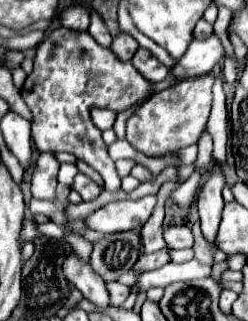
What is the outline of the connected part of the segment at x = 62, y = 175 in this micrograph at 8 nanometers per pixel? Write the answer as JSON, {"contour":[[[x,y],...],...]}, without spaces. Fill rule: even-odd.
{"contour":[[[61,164],[61,168],[59,168],[59,182],[71,186],[75,174],[77,174],[77,166],[75,164]]]}

